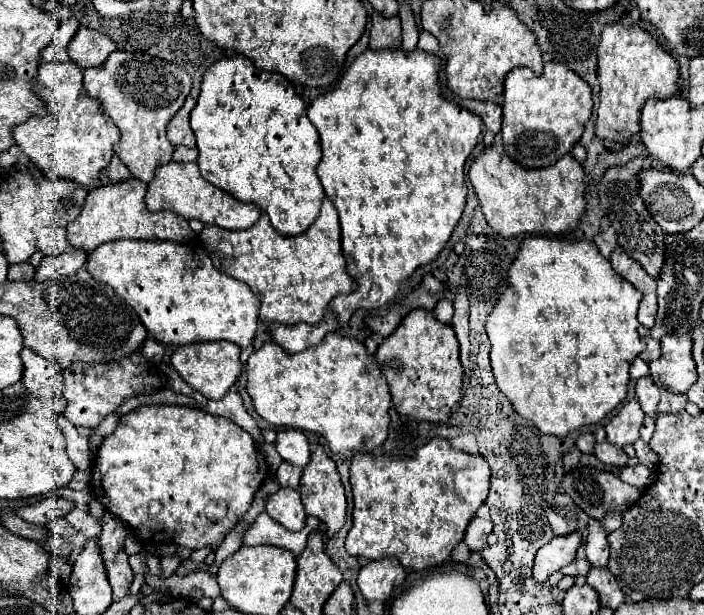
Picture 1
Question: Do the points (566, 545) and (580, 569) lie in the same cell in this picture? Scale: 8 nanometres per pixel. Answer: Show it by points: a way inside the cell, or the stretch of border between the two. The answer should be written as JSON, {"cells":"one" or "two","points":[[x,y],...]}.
{"cells":"two","points":[[561,570],[564,566],[567,566],[568,564],[571,564],[574,561],[578,548],[580,548],[582,542],[585,541]]}

